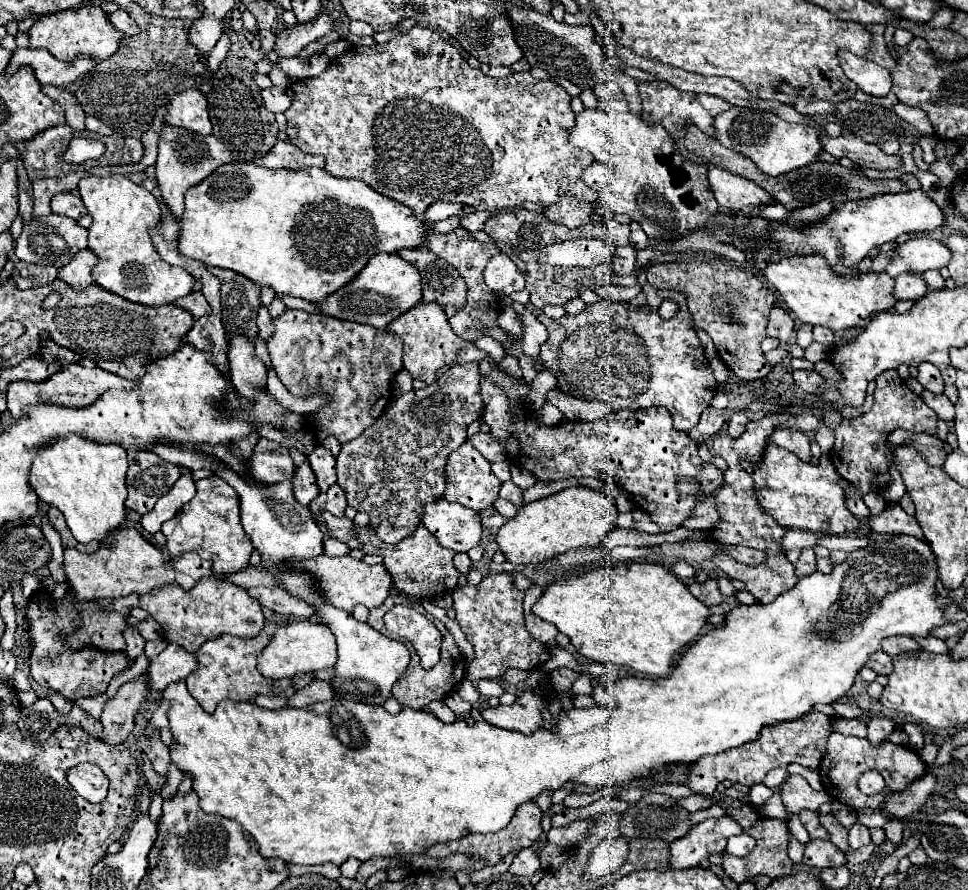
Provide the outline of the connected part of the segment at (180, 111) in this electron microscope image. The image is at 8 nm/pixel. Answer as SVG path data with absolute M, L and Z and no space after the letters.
M184 90L168 104L164 118L172 126L182 126L202 136L212 134L212 122L208 116L208 102L200 90Z

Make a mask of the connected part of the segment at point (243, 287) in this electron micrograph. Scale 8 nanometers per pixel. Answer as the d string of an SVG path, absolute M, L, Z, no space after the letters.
M210 268L222 284L222 322L228 334L256 338L256 314L260 308L260 284L226 268Z

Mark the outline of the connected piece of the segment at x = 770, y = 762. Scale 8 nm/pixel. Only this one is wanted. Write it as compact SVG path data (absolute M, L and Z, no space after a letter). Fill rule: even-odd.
M810 710L808 714L804 714L802 718L796 718L796 720L764 726L756 740L746 742L740 748L702 756L694 764L694 770L686 784L698 794L714 794L716 786L724 780L732 780L732 782L738 782L744 786L754 786L754 784L760 784L772 768L780 768L780 766L784 768L790 762L798 762L802 766L818 770L820 760L826 754L826 742L828 742L830 732L832 732L830 718L816 710Z

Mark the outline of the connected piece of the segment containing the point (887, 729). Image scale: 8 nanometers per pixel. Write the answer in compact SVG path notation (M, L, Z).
M872 714L866 724L868 724L870 742L882 742L894 730L894 720L888 716L882 716L882 714Z

